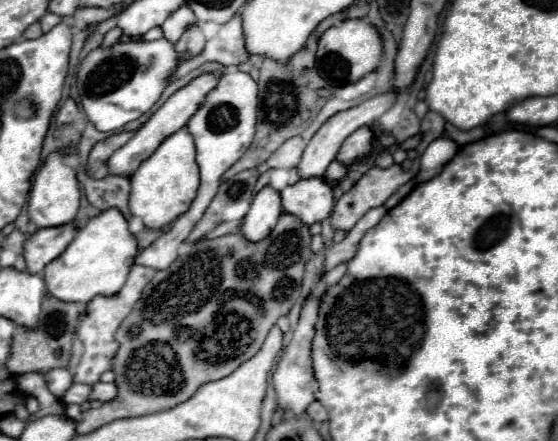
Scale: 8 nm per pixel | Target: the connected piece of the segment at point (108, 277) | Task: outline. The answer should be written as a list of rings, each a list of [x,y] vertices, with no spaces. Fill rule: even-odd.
[[[103,211],[89,219],[87,225],[77,231],[69,247],[45,267],[43,277],[47,291],[61,301],[73,303],[89,303],[97,295],[115,295],[125,285],[129,269],[135,263],[135,255],[137,241],[131,235],[121,211]]]

